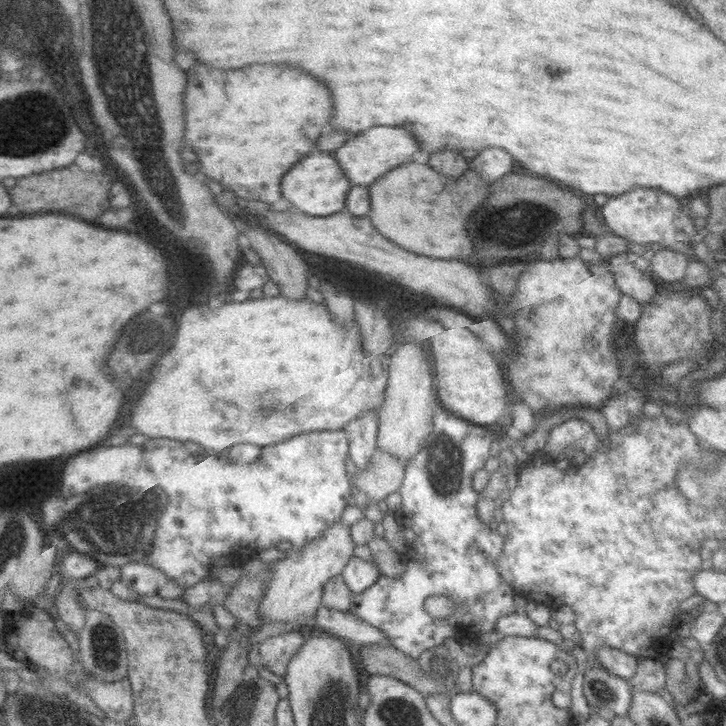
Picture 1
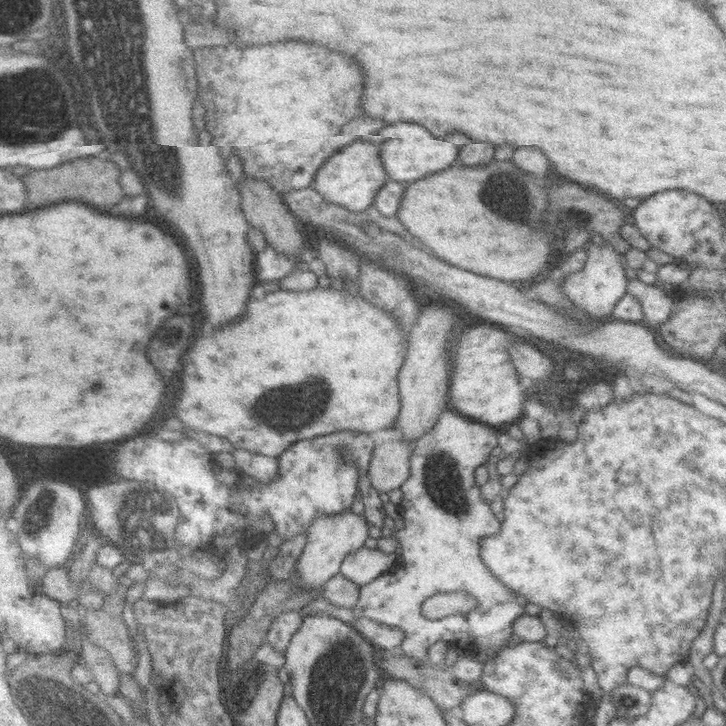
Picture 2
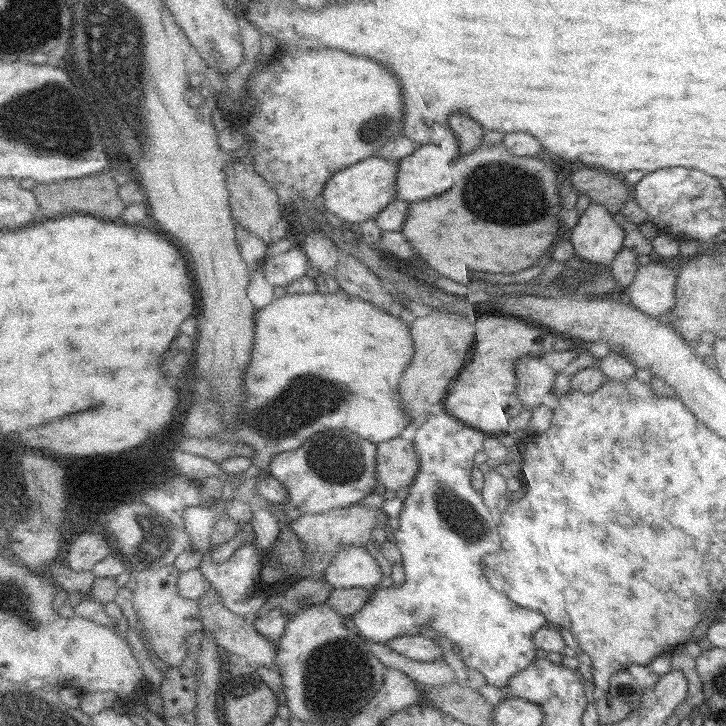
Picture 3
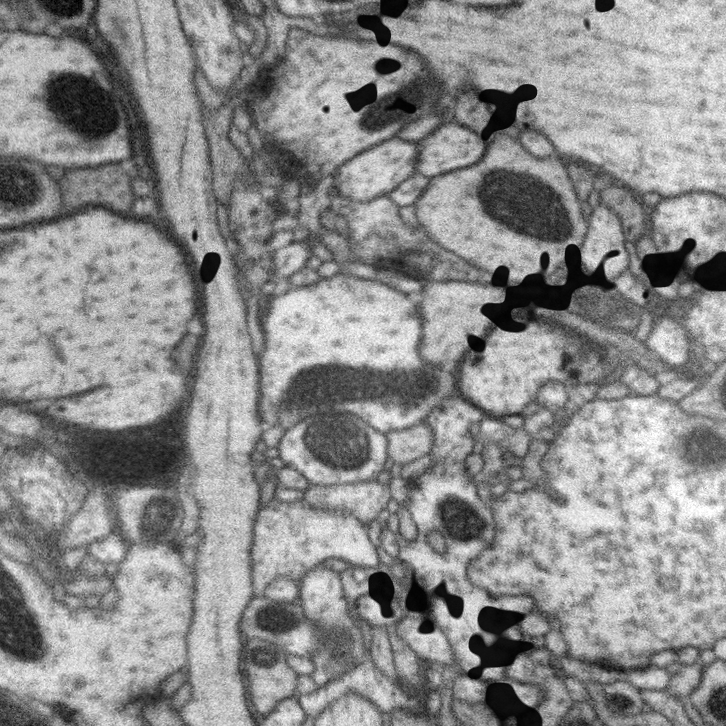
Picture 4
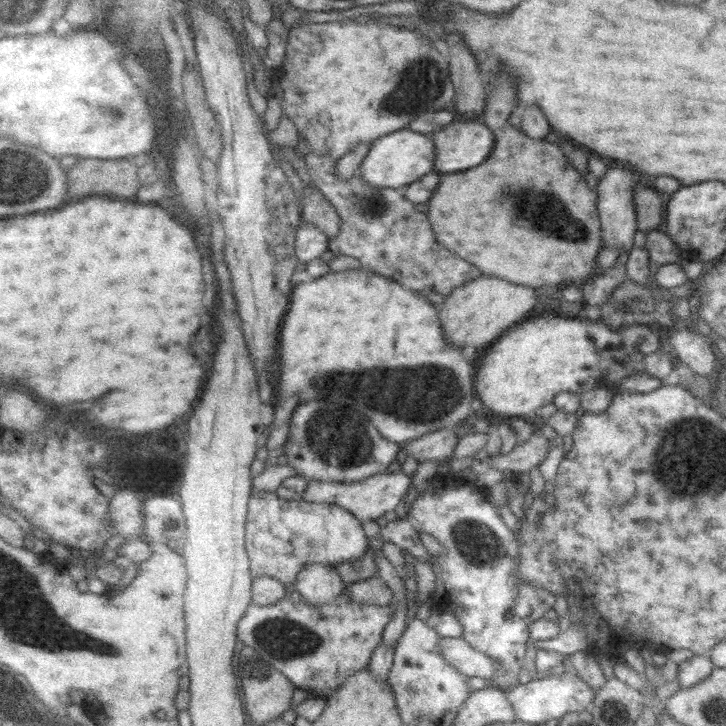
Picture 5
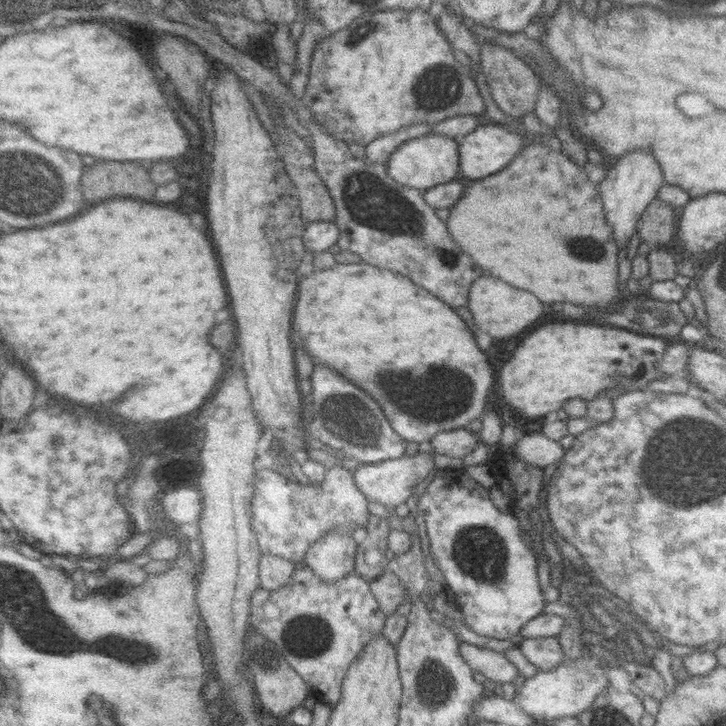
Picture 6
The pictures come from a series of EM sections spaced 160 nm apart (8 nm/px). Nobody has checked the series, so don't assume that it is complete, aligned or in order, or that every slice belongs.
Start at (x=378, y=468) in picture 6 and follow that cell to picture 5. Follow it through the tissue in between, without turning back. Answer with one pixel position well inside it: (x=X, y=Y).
(x=370, y=499)

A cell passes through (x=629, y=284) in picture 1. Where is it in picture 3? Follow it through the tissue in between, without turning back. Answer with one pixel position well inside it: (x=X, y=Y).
(x=653, y=286)

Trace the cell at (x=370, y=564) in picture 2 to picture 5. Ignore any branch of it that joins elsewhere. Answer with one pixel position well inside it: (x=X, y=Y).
(x=284, y=536)

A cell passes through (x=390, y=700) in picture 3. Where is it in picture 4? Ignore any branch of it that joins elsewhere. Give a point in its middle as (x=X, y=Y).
(x=381, y=652)

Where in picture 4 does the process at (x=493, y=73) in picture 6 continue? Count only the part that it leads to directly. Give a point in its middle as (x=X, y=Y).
(x=514, y=216)

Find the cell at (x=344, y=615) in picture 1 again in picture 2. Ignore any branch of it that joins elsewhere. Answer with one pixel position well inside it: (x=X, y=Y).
(x=387, y=638)

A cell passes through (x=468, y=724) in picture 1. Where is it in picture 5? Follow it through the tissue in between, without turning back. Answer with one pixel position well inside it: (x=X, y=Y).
(x=537, y=701)

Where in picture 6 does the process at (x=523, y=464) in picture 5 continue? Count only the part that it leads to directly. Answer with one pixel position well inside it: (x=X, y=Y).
(x=533, y=449)

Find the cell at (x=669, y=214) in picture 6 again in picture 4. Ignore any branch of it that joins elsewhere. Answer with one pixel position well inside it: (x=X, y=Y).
(x=632, y=216)

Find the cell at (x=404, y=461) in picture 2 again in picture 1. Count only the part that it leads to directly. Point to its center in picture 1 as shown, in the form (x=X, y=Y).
(x=385, y=474)

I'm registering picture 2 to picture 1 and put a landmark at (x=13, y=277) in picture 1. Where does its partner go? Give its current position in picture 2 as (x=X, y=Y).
(x=18, y=277)

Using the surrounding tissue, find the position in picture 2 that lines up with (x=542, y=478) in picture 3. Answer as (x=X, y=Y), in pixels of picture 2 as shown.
(x=564, y=481)

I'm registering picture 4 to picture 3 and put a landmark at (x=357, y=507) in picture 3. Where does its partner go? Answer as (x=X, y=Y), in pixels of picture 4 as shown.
(x=357, y=493)

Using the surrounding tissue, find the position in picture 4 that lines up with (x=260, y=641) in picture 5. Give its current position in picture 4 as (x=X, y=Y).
(x=268, y=627)

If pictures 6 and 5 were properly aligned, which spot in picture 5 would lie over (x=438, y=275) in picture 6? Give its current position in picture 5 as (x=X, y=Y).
(x=434, y=270)

